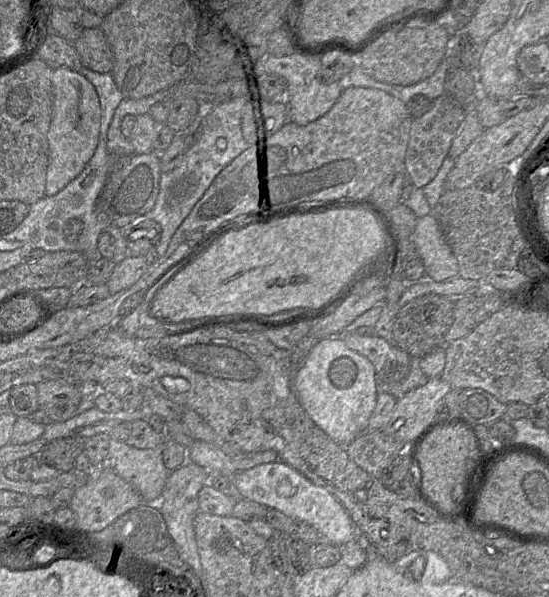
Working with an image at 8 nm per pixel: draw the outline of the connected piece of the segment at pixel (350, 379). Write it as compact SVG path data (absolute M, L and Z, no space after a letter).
M342 337L321 339L293 370L293 391L314 424L334 442L348 446L366 432L378 397L373 364L348 349Z

